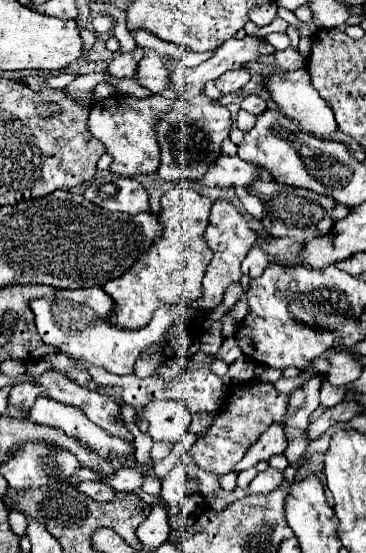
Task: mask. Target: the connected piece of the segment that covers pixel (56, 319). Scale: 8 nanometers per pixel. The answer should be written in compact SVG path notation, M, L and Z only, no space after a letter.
M102 287L74 289L74 291L62 289L52 297L34 299L34 303L30 303L30 309L36 315L38 333L46 345L56 347L58 351L66 353L76 361L82 359L90 365L104 367L106 371L116 375L132 373L134 357L140 357L142 349L150 347L152 343L168 343L170 331L174 331L174 335L178 333L178 327L174 327L174 323L182 323L184 329L188 329L188 325L196 321L194 317L184 319L178 305L164 305L158 311L154 311L146 327L126 331L110 323L110 317L114 315L114 299L108 297L108 293L102 291Z

